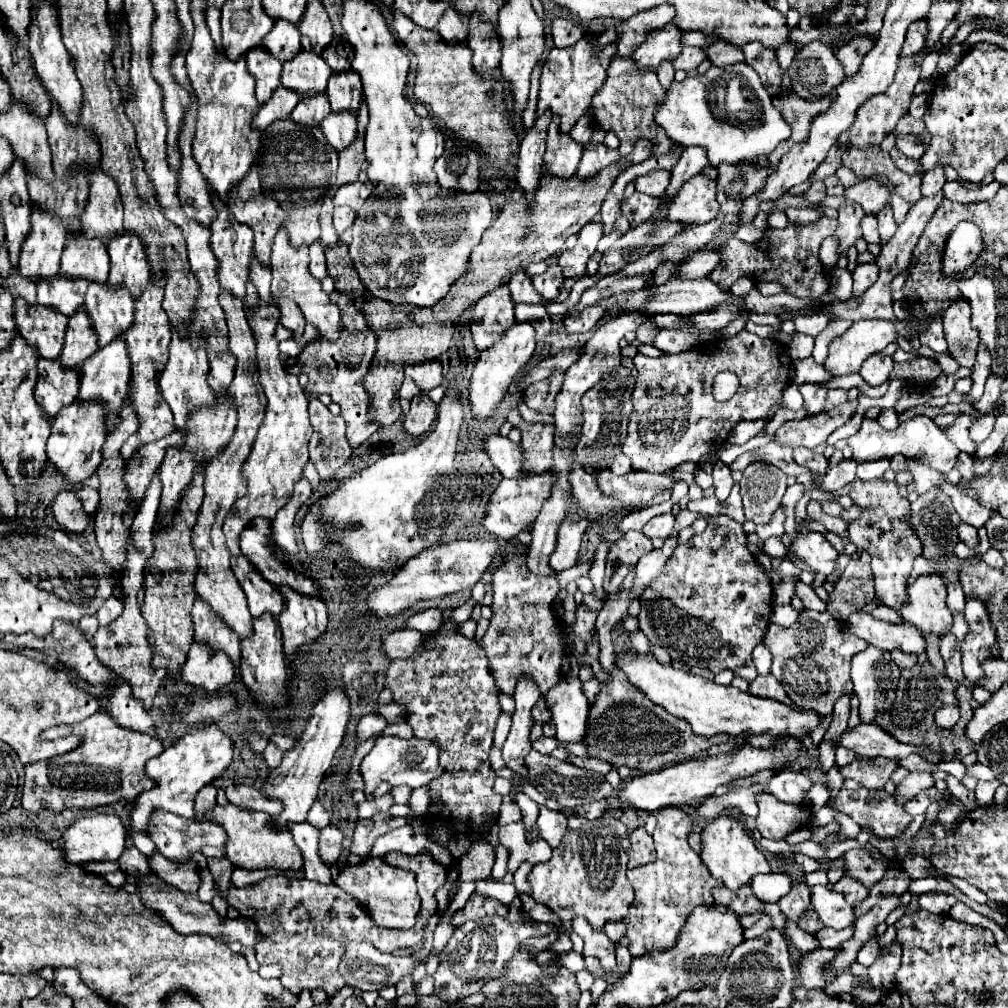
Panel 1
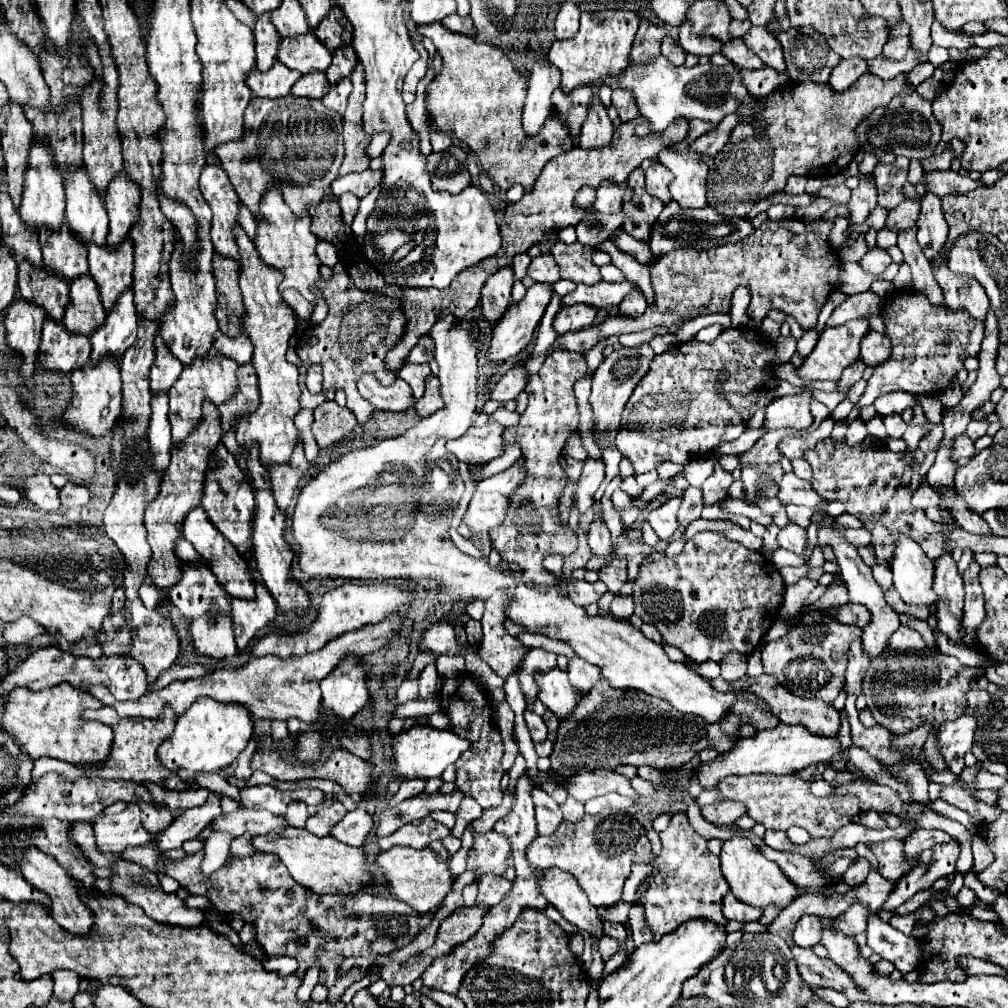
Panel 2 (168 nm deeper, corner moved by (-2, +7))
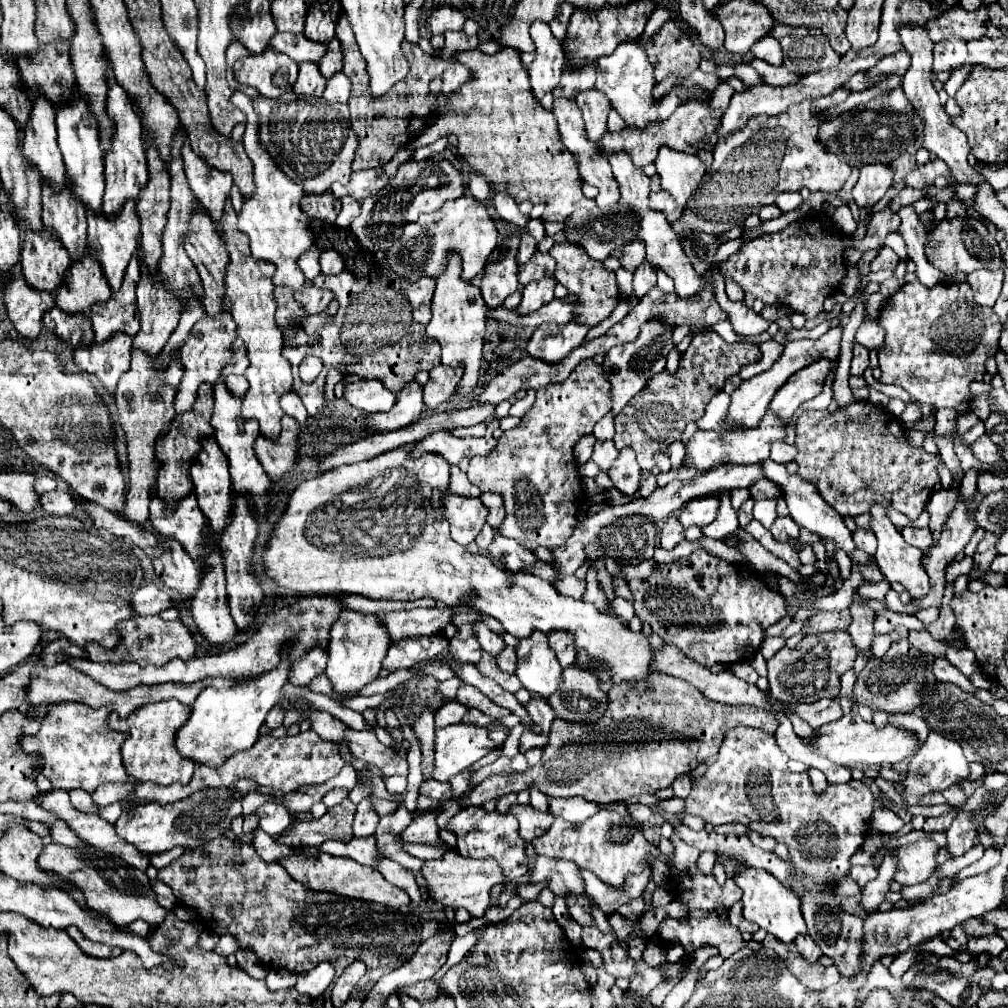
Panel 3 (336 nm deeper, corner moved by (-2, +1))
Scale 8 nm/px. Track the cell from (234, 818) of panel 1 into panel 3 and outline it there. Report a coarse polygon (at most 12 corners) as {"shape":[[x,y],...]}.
{"shape":[[350,857],[278,861],[312,891],[400,909],[406,891]]}

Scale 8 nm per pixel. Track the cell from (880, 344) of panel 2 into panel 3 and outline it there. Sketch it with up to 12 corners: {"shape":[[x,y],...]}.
{"shape":[[876,321],[862,323],[856,343],[882,349],[884,333]]}

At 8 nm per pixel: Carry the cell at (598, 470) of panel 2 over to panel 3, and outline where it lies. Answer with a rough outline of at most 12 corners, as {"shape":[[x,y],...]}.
{"shape":[[596,441],[592,461],[608,471],[618,457],[612,441]]}

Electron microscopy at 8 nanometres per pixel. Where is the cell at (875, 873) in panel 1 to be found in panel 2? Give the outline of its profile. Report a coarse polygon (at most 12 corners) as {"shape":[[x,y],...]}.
{"shape":[[890,839],[870,849],[878,873],[902,879],[916,865],[906,859],[904,841]]}

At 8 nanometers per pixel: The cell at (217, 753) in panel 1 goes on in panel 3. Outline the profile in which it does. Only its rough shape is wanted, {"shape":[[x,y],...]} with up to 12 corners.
{"shape":[[290,665],[206,687],[178,753],[218,769],[260,737]]}

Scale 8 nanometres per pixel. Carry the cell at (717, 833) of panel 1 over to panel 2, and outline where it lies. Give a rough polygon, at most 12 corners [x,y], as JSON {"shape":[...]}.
{"shape":[[746,837],[724,841],[732,893],[752,907],[786,907],[798,889]]}

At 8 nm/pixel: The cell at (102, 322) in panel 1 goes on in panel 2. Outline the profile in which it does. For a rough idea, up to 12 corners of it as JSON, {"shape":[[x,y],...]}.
{"shape":[[132,239],[88,243],[104,309],[132,285]]}

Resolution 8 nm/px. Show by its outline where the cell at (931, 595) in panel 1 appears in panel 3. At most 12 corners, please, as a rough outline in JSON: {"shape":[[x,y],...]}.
{"shape":[[872,505],[878,539],[876,563],[914,601],[926,597],[930,579],[924,553],[906,545],[884,507]]}

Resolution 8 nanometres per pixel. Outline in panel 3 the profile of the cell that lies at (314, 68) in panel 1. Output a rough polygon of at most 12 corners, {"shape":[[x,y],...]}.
{"shape":[[276,33],[270,47],[296,63],[318,63],[326,45],[302,33]]}

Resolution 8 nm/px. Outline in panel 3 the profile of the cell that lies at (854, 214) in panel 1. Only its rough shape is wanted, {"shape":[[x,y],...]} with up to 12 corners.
{"shape":[[884,163],[862,167],[854,203],[868,209],[892,185]]}

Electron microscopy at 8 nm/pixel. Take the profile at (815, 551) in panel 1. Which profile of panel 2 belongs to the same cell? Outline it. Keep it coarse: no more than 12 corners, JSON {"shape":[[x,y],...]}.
{"shape":[[788,523],[780,529],[780,547],[800,555],[806,531]]}

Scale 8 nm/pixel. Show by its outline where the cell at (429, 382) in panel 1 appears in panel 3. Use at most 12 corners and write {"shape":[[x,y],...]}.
{"shape":[[408,381],[388,413],[370,415],[378,431],[404,427],[424,411],[422,385]]}

